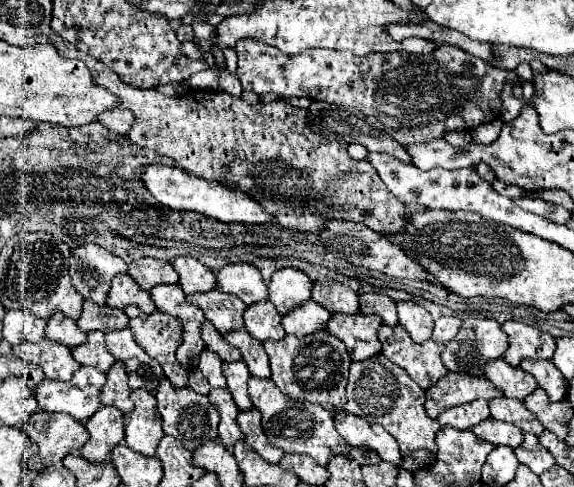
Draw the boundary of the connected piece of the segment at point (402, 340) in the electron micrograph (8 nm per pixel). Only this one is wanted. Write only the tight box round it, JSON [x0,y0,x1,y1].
[379,319,461,389]

